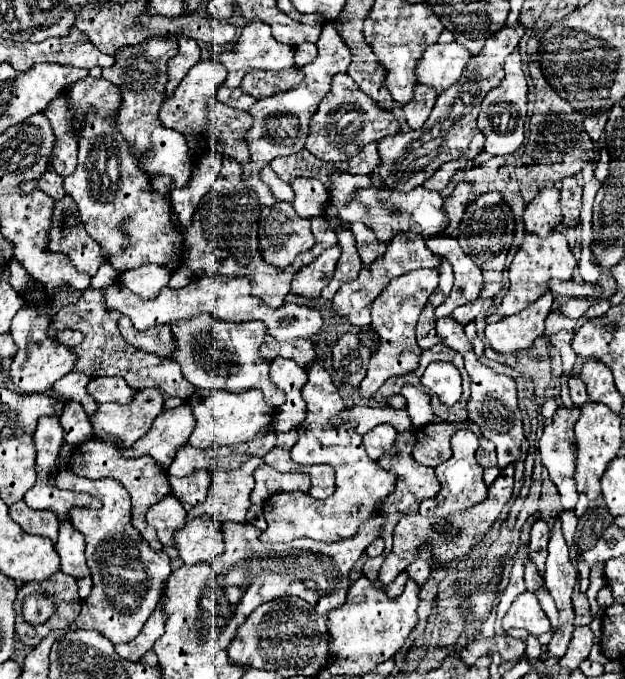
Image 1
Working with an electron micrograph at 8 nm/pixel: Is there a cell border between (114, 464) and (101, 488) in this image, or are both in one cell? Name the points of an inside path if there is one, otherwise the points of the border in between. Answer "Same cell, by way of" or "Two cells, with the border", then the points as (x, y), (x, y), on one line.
Two cells, with the border (67, 467), (72, 474), (79, 475), (79, 477), (94, 480), (112, 477), (119, 481), (130, 495), (132, 503), (131, 525), (137, 530)

